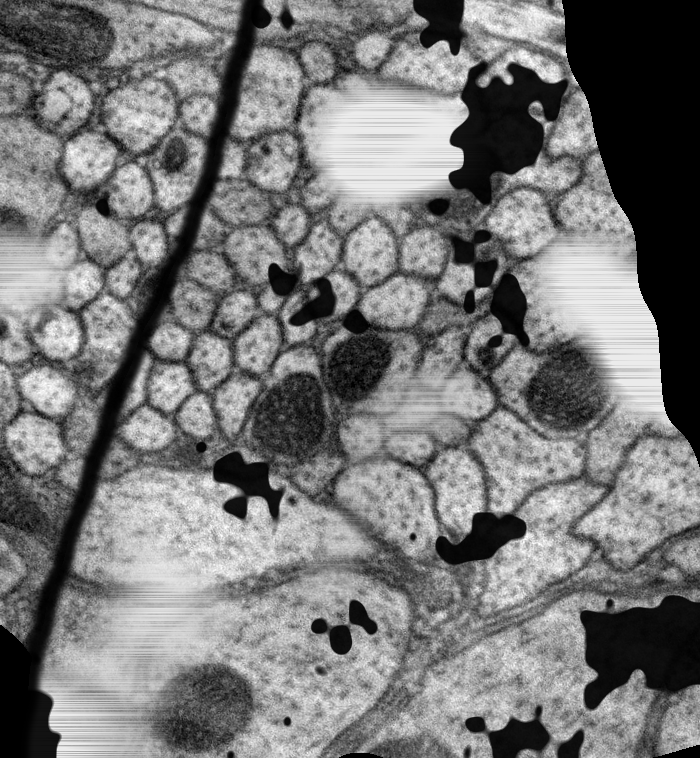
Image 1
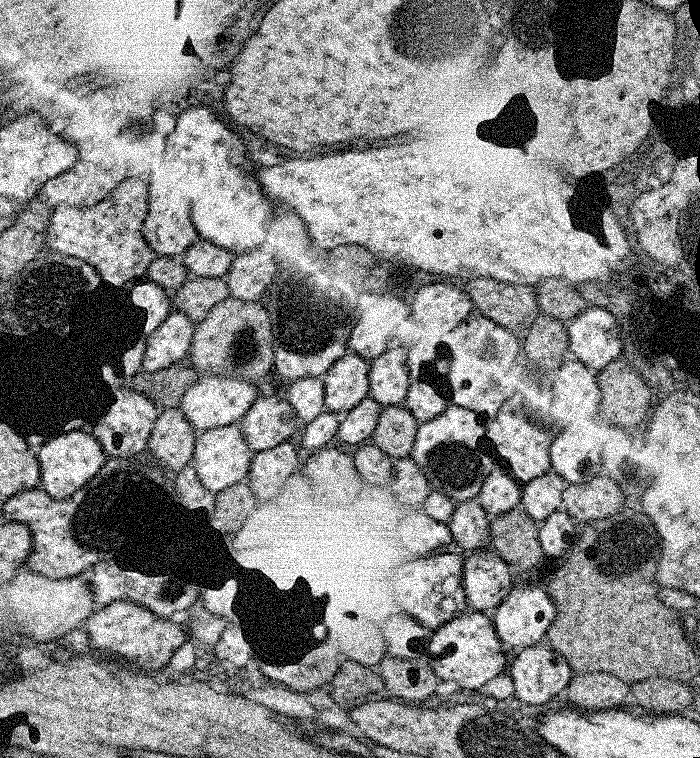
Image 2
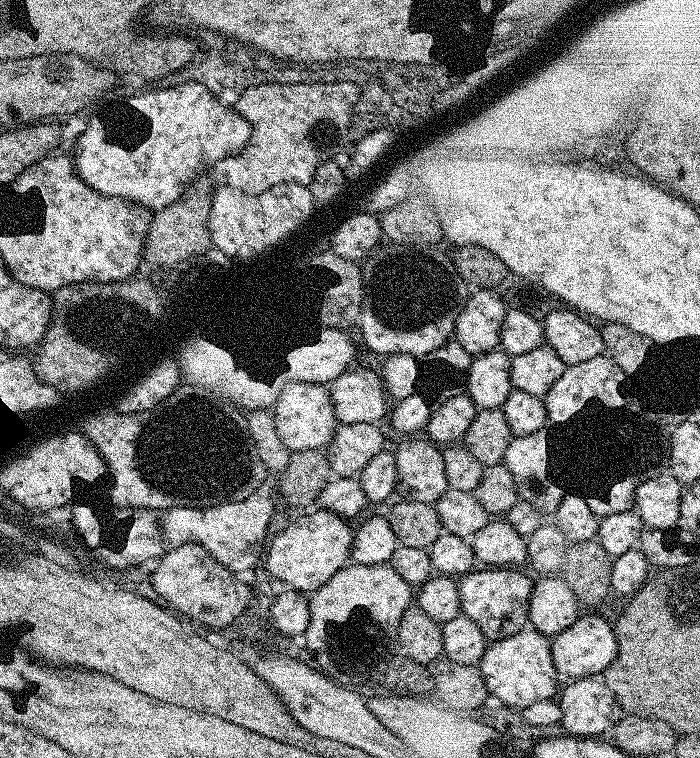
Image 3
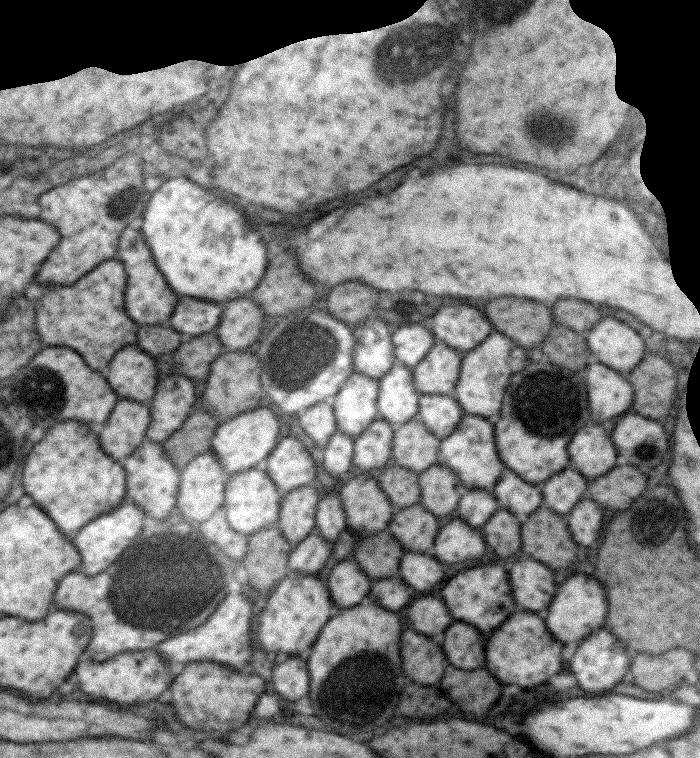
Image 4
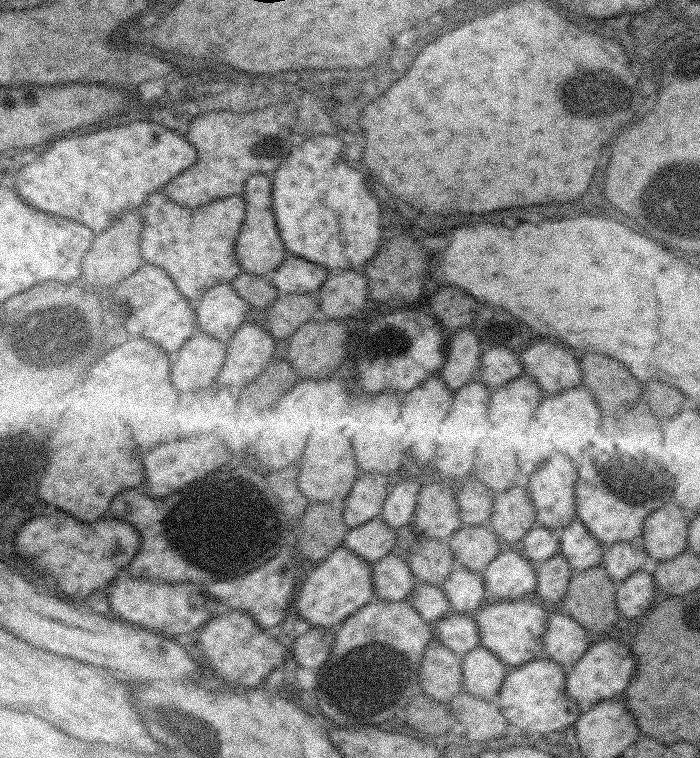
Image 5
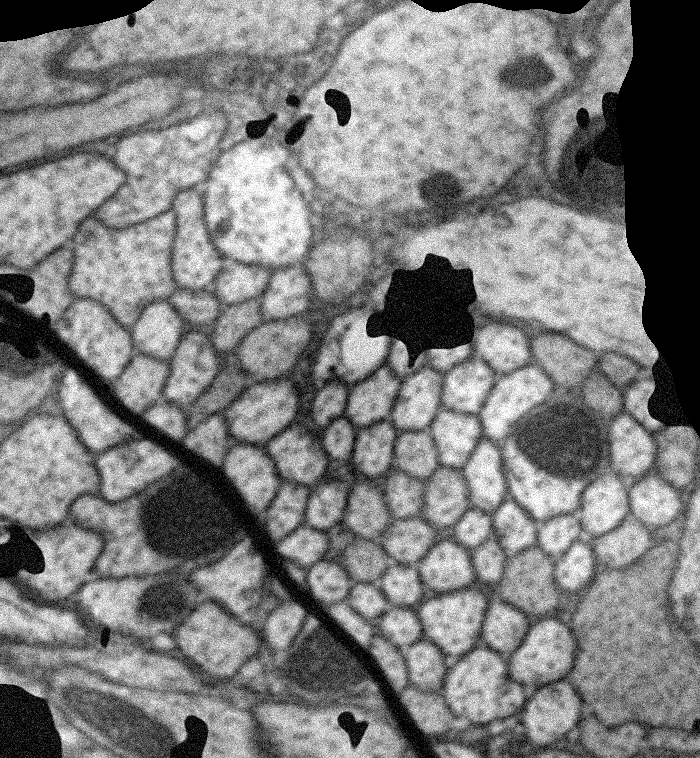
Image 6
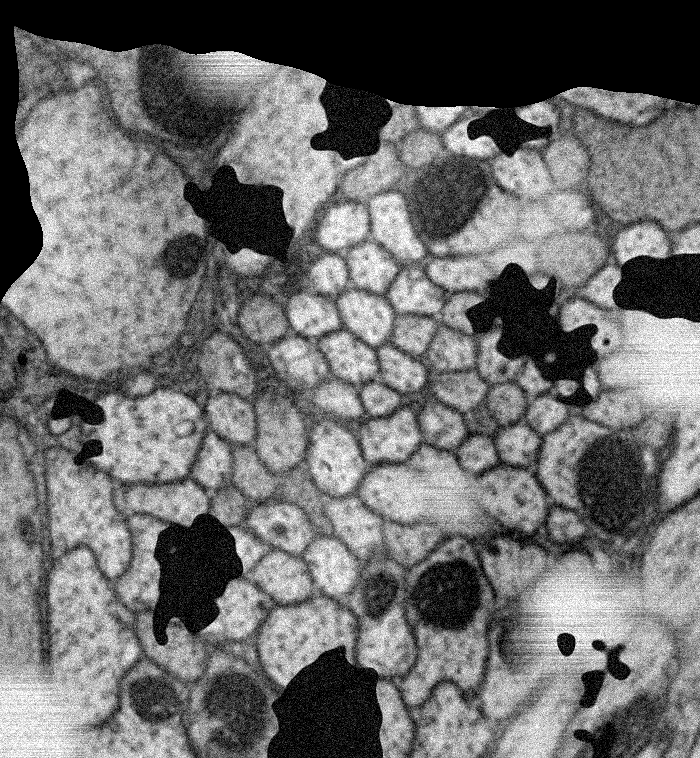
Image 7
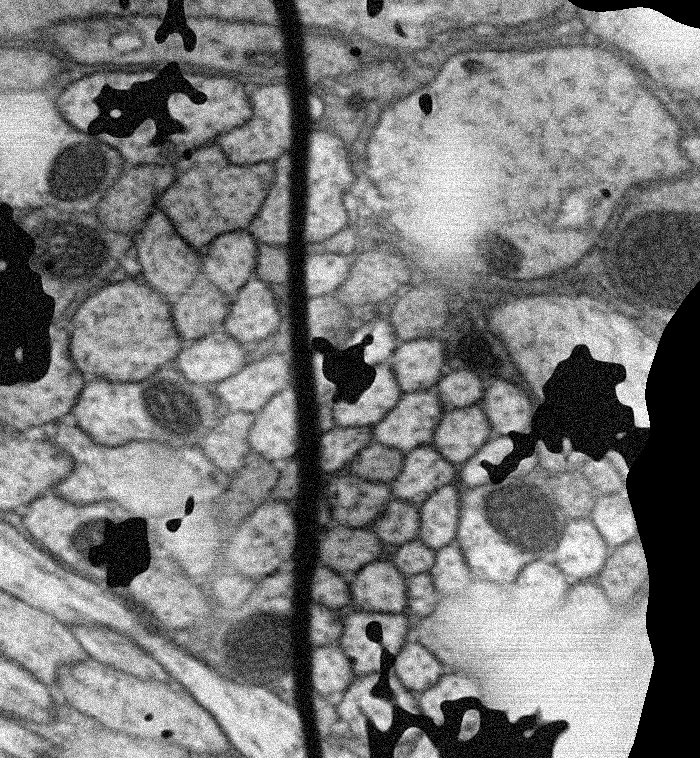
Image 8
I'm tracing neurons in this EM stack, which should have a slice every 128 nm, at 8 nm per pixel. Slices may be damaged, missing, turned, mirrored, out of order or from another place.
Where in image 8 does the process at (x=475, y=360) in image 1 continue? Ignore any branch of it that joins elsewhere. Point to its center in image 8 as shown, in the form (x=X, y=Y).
(x=200, y=311)

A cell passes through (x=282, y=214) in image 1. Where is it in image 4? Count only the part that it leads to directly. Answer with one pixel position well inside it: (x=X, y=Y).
(x=330, y=518)

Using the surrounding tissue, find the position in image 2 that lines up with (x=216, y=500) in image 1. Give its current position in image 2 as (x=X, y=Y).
(x=371, y=231)

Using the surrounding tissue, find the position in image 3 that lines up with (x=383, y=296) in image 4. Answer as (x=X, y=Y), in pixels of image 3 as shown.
(x=523, y=272)

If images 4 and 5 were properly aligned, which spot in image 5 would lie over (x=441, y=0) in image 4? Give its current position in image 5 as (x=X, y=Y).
(x=616, y=52)

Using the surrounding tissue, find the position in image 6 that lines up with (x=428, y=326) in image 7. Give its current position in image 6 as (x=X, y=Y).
(x=436, y=456)

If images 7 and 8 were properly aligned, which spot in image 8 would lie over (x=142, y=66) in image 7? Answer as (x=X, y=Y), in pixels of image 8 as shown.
(x=675, y=218)

